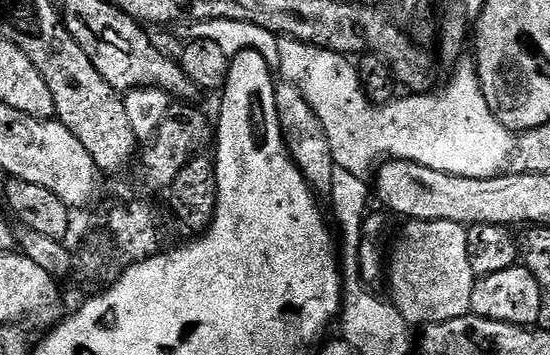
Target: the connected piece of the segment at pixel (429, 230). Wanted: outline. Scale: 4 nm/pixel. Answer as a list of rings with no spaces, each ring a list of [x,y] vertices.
[[[407,221],[404,226],[385,269],[385,282],[391,288],[389,300],[395,310],[412,327],[468,316],[477,278],[473,267],[469,267],[467,229],[448,221]]]

